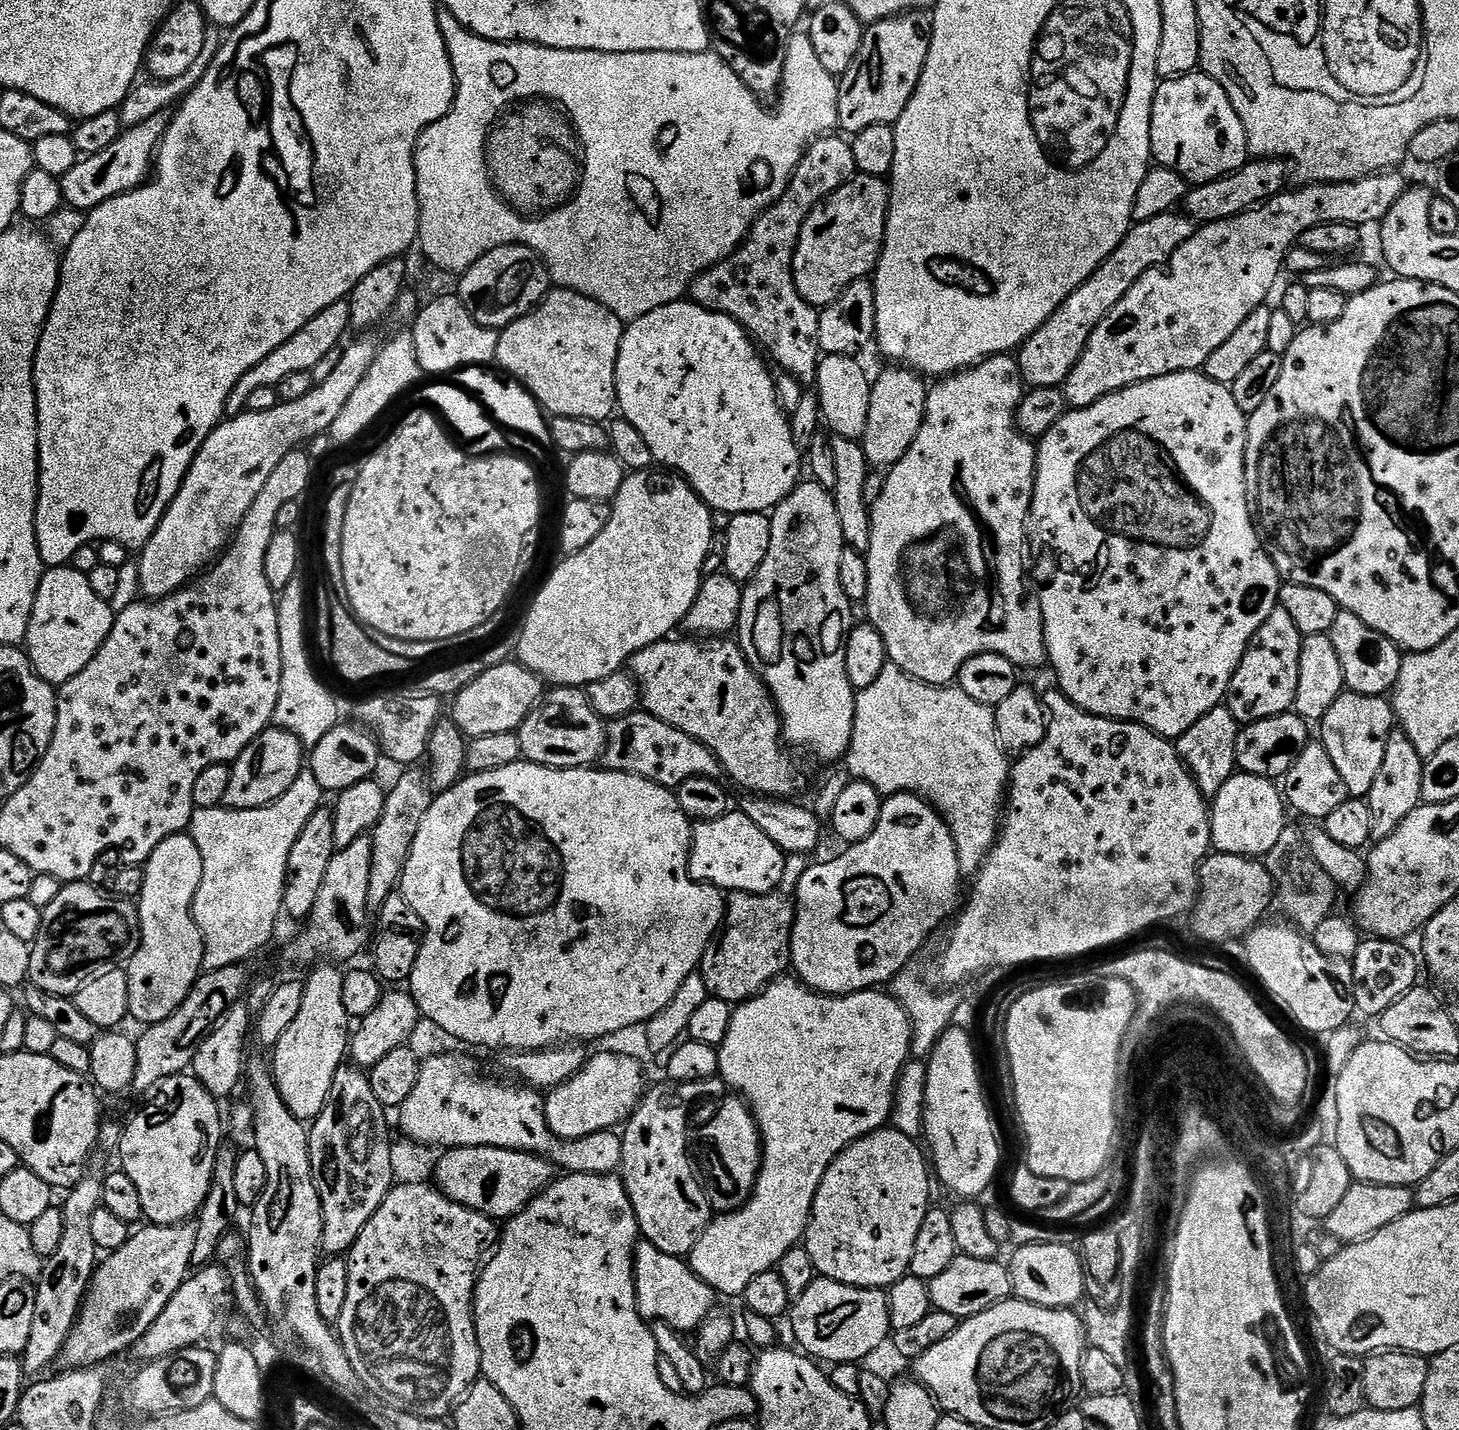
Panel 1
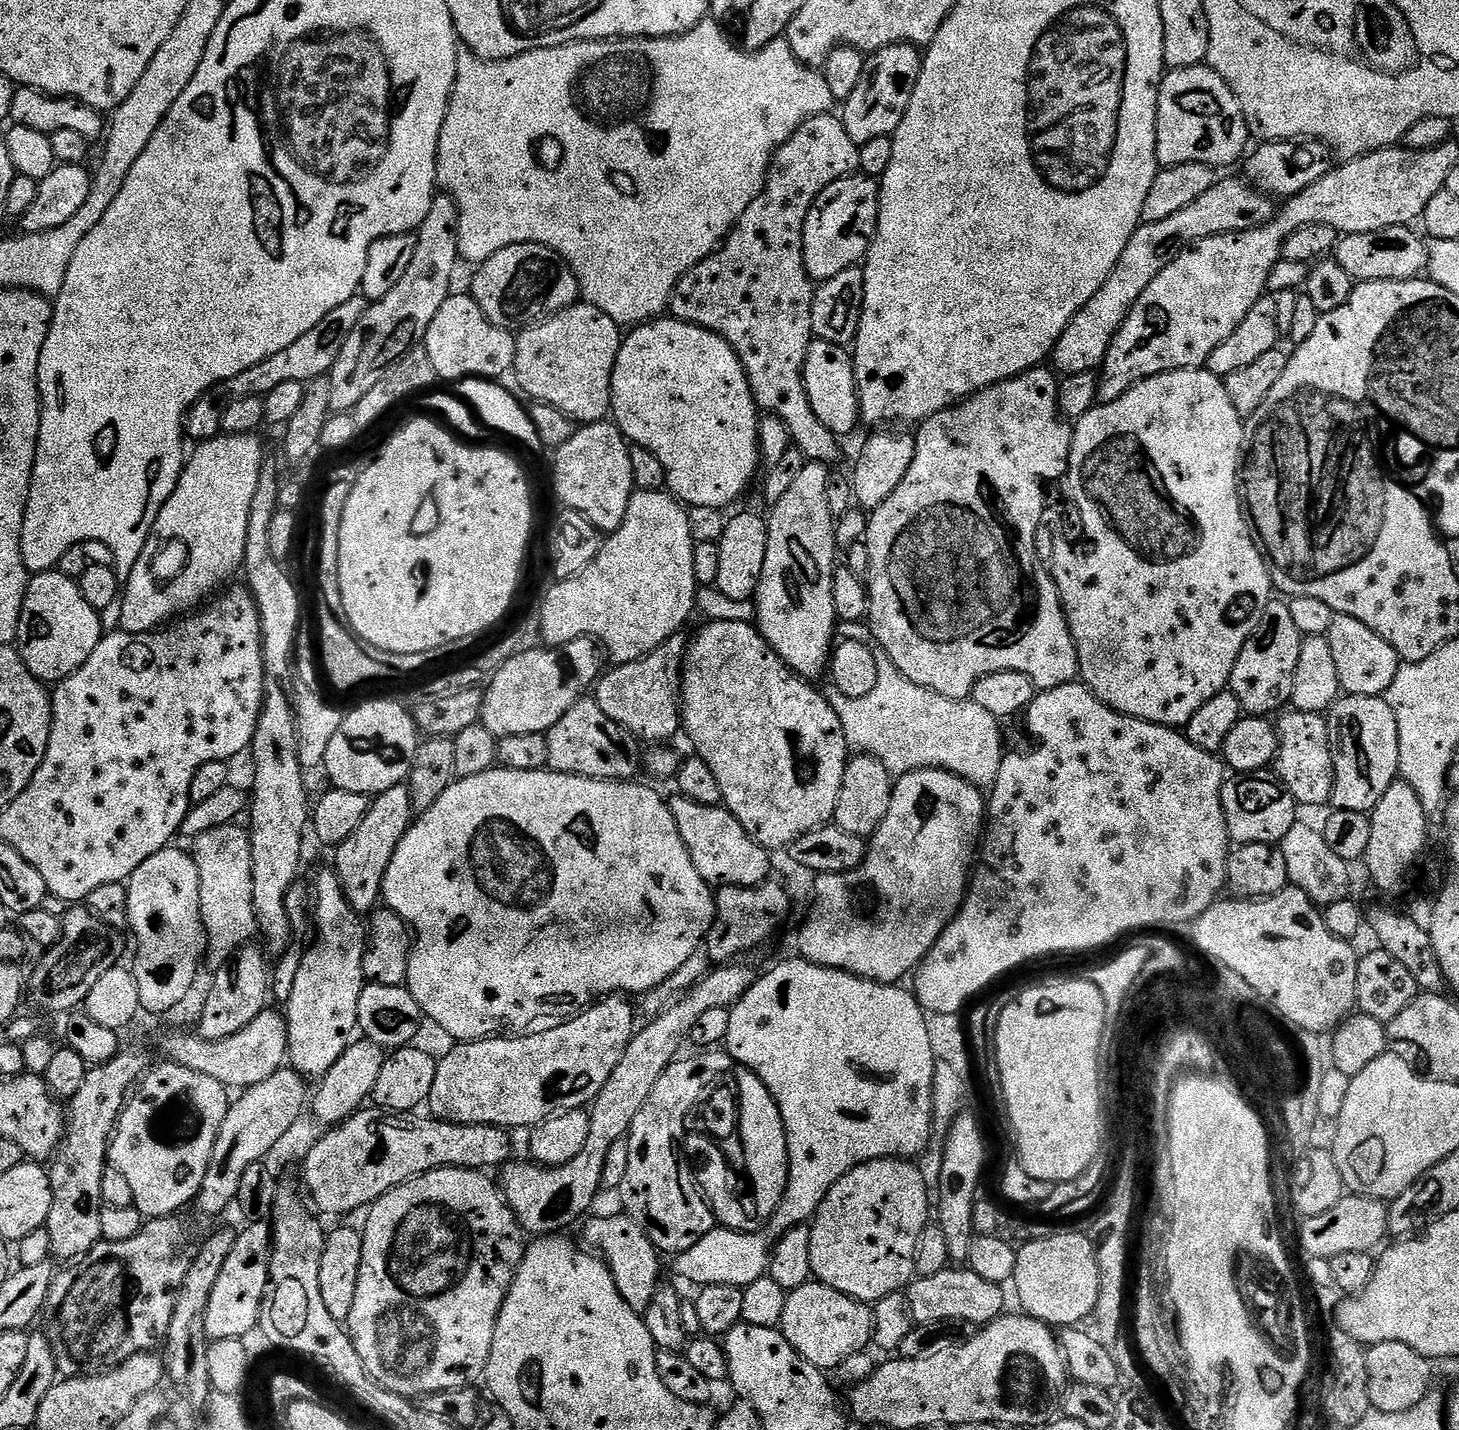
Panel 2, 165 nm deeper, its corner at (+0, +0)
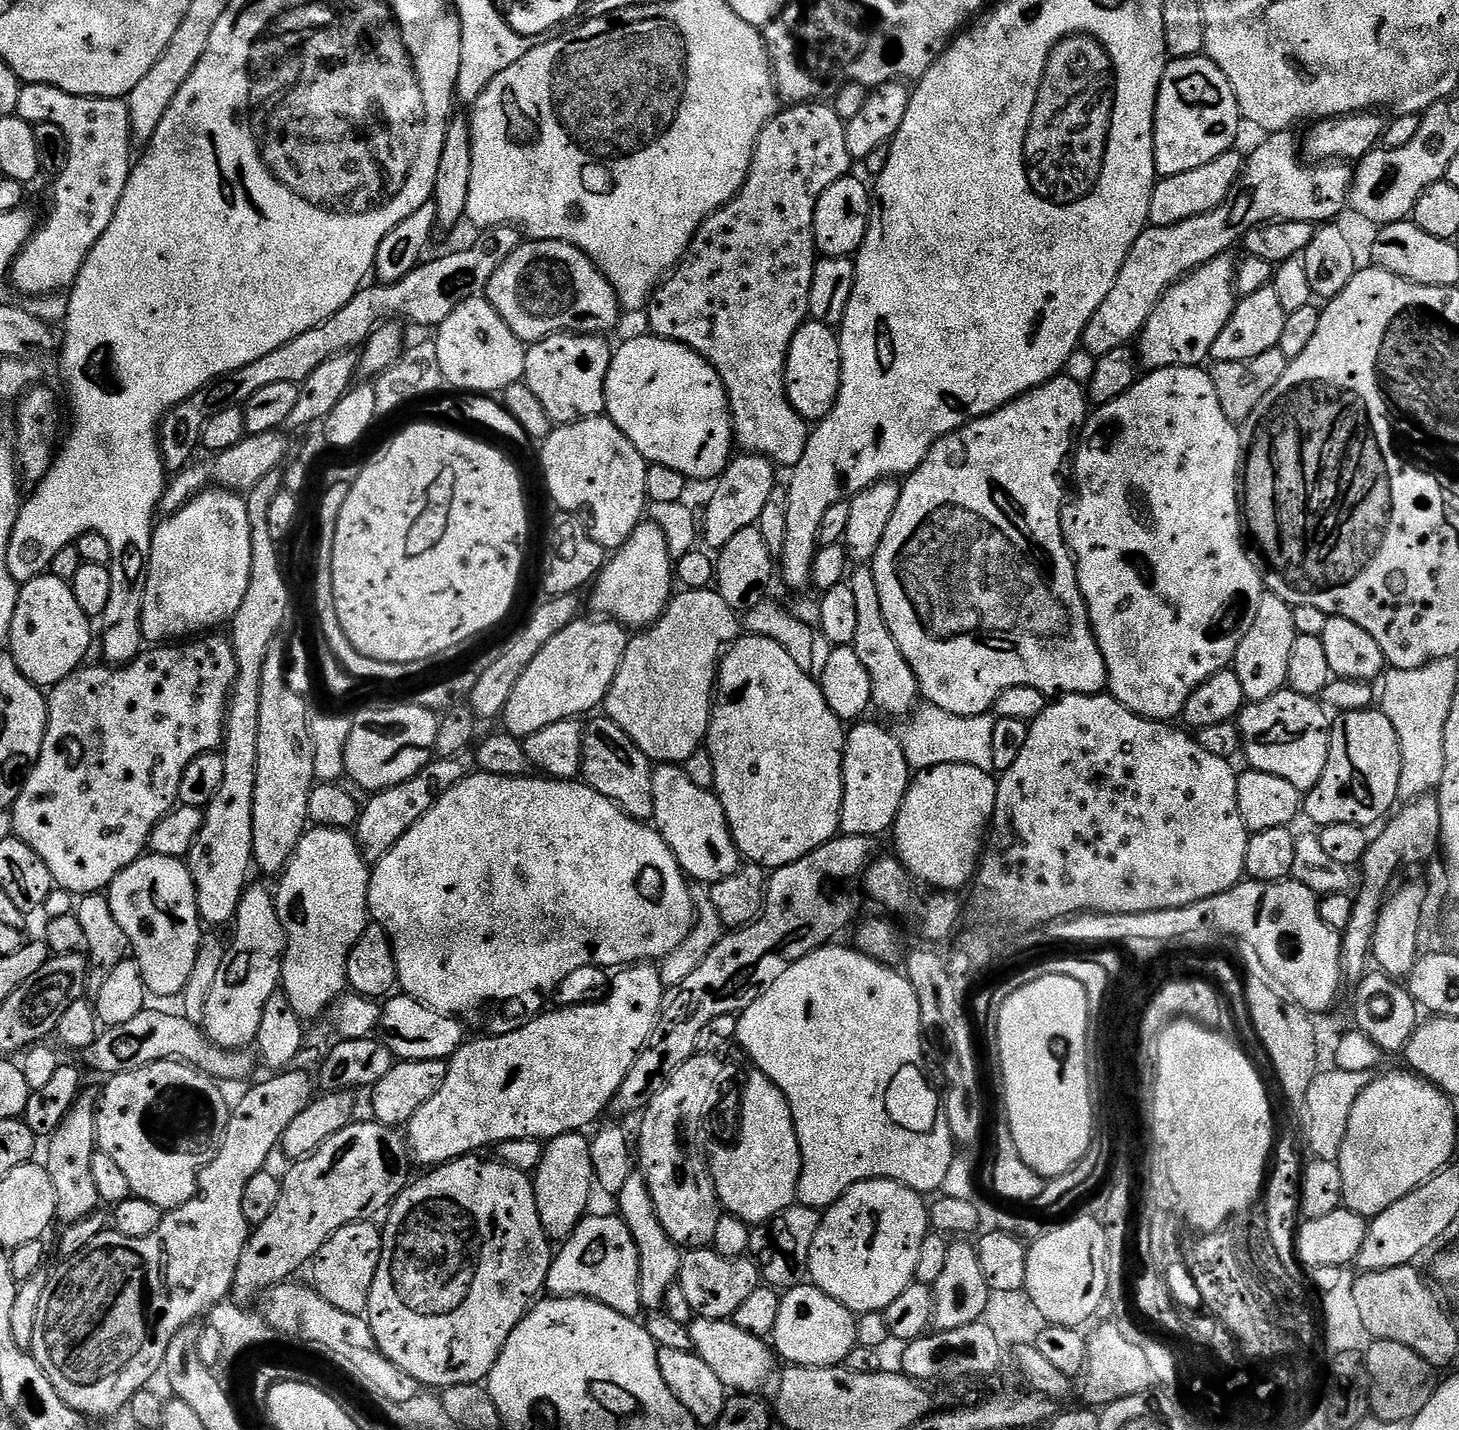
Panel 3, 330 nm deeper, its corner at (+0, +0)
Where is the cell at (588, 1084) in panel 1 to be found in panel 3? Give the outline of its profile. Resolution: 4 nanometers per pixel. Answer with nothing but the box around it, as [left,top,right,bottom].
[534,1132,594,1242]

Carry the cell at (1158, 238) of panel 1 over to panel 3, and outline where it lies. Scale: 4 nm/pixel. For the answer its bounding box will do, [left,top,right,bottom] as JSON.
[1083,130,1353,358]

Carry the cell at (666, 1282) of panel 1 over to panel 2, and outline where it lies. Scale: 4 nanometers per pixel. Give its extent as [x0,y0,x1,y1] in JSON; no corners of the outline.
[583,1214,662,1314]

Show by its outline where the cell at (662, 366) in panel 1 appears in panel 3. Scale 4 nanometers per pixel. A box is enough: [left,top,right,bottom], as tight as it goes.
[604,335,734,482]

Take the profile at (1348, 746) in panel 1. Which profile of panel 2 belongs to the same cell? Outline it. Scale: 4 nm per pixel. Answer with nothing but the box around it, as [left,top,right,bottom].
[1326,695,1400,813]

